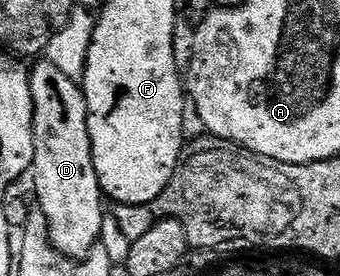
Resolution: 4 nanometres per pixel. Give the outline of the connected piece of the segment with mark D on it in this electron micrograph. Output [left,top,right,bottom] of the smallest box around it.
[28,60,106,260]

